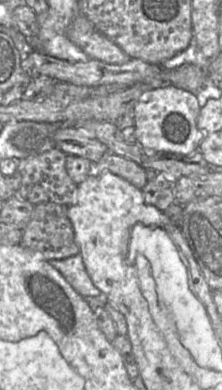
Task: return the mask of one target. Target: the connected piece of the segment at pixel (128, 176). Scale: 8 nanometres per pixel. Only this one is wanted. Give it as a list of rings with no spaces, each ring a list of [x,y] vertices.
[[[114,153],[105,154],[95,163],[91,174],[99,175],[104,172],[110,172],[124,178],[140,190],[148,182],[145,169],[140,164]]]

